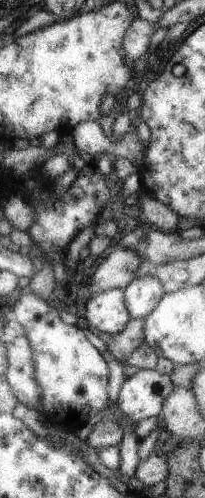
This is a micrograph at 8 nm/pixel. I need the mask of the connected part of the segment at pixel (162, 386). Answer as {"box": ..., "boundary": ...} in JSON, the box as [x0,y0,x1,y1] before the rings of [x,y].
{"box":[117,370,174,422],"boundary":[[[140,370],[128,377],[120,394],[117,408],[132,422],[159,416],[164,400],[174,386],[168,375],[153,370]]]}

